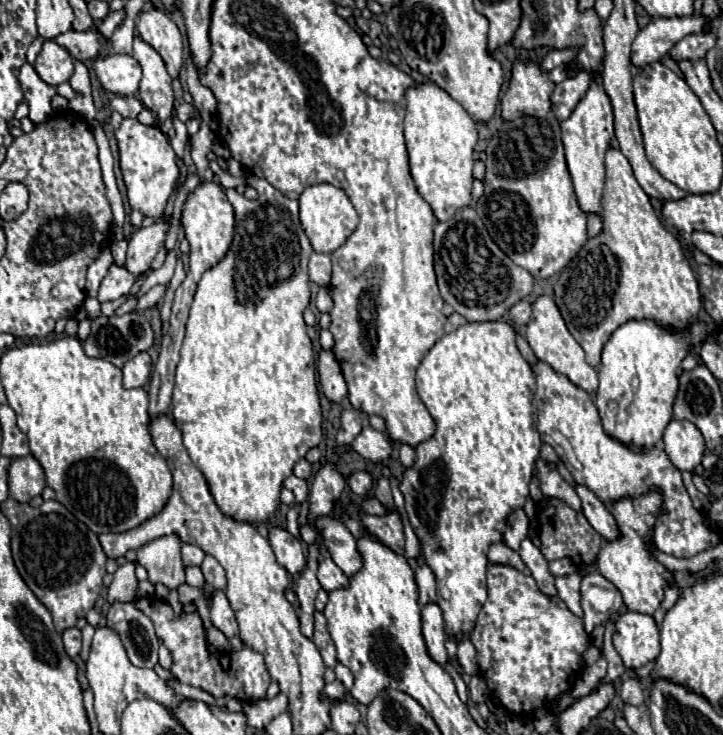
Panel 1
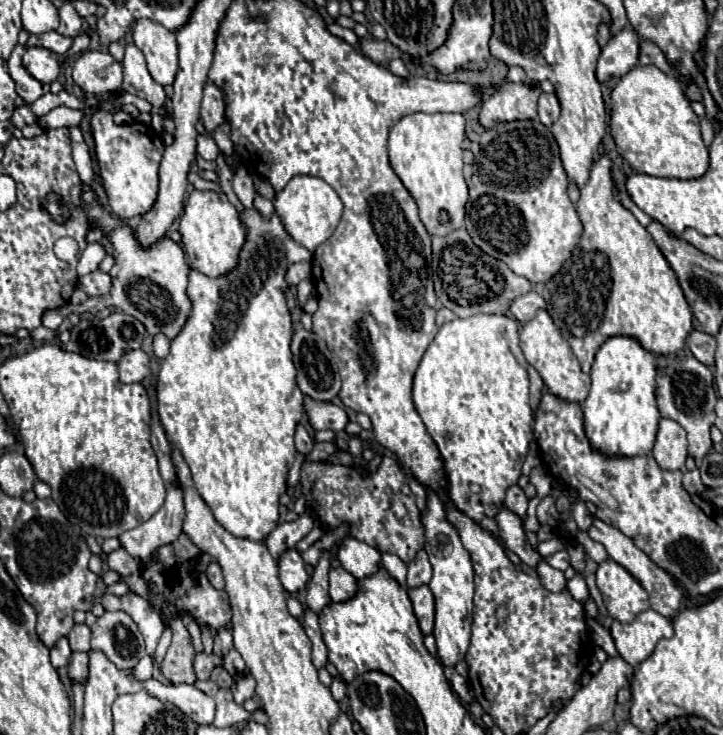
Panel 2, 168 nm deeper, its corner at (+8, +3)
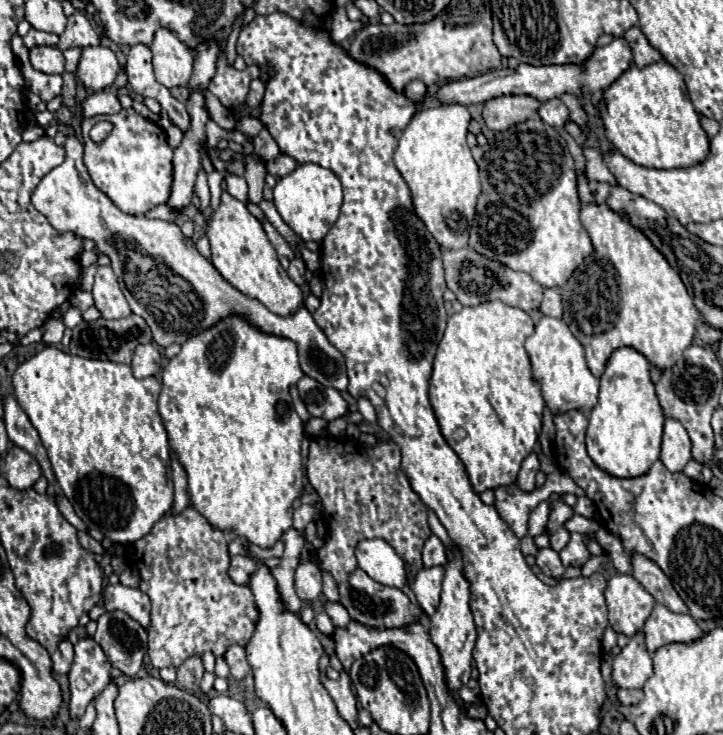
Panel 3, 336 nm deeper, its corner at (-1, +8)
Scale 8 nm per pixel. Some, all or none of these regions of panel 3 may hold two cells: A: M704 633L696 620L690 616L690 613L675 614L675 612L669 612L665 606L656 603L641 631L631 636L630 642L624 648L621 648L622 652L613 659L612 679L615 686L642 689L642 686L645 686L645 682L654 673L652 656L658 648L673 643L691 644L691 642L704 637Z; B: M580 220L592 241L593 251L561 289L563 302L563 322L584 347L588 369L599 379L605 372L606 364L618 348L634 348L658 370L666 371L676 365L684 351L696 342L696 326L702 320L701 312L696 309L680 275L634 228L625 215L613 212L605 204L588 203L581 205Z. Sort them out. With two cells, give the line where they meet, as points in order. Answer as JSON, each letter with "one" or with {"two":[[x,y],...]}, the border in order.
{"A":{"two":[[642,630],[645,648],[652,655]]},"B":"one"}

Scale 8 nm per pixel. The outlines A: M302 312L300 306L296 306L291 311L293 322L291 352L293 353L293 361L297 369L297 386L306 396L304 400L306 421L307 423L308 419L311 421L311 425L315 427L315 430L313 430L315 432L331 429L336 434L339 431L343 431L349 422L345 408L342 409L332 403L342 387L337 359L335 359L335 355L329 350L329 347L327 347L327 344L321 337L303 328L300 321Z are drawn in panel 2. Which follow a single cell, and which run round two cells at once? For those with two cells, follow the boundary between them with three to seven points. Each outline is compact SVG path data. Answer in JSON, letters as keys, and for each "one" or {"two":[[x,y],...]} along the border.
{"A":{"two":[[306,396],[315,400],[331,402]]}}

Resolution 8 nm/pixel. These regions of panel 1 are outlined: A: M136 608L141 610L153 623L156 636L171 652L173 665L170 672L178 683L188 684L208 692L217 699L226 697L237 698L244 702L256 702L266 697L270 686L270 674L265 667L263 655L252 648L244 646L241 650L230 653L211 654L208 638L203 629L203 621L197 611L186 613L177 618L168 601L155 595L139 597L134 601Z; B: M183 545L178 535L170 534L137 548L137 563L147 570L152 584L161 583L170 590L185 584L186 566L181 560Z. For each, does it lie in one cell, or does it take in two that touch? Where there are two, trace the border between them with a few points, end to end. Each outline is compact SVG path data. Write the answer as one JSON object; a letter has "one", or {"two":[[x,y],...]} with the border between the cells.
{"A":"one","B":"one"}

